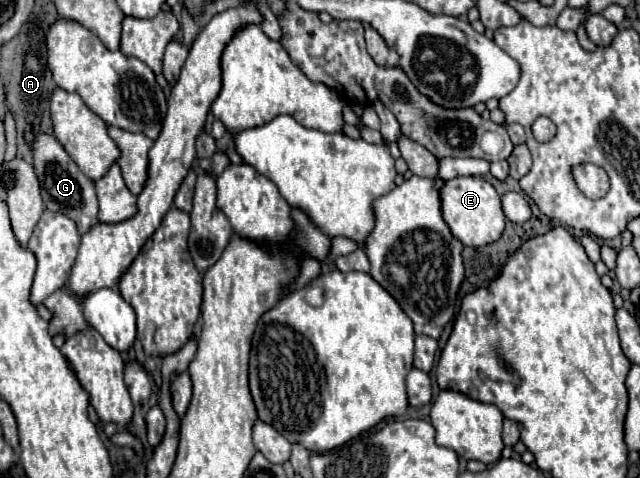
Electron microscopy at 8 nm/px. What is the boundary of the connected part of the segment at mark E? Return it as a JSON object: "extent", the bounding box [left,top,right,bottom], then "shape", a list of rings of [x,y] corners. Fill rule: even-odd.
{"extent":[441,177,507,247],"shape":[[[457,177],[445,183],[441,189],[441,209],[443,219],[449,225],[451,233],[469,247],[483,247],[501,239],[505,231],[507,217],[501,209],[501,197],[495,187],[481,177]]]}

